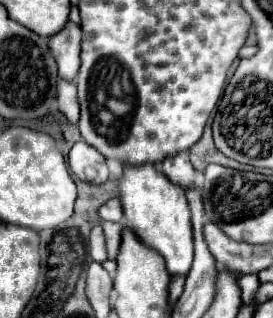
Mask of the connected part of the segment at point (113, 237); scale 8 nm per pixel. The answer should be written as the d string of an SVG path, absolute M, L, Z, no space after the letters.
M104 222L104 236L106 236L106 252L108 252L108 260L114 260L120 248L120 232L124 226L120 224L112 224L112 222Z

